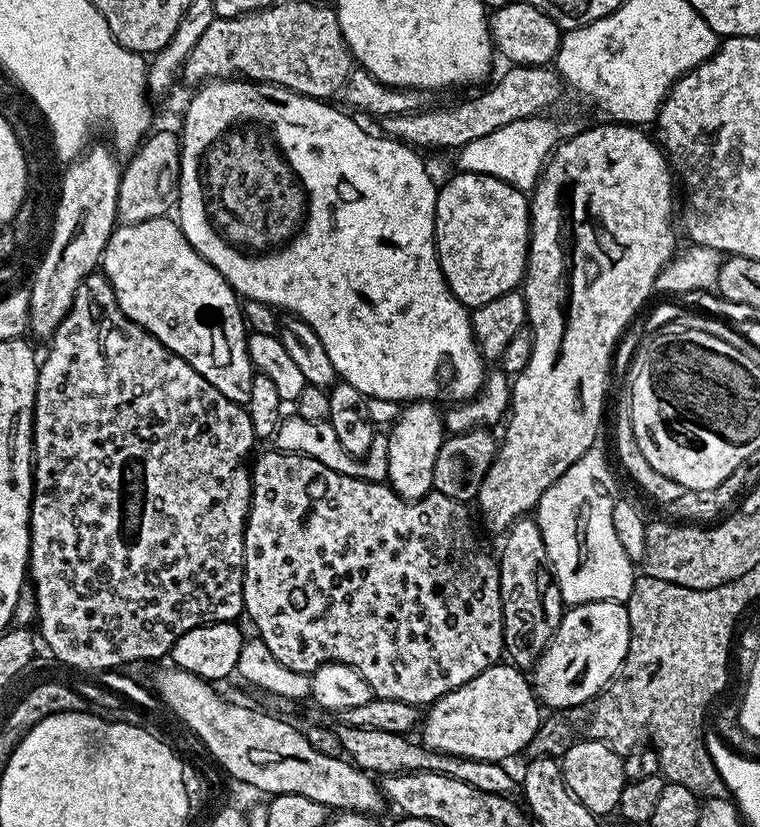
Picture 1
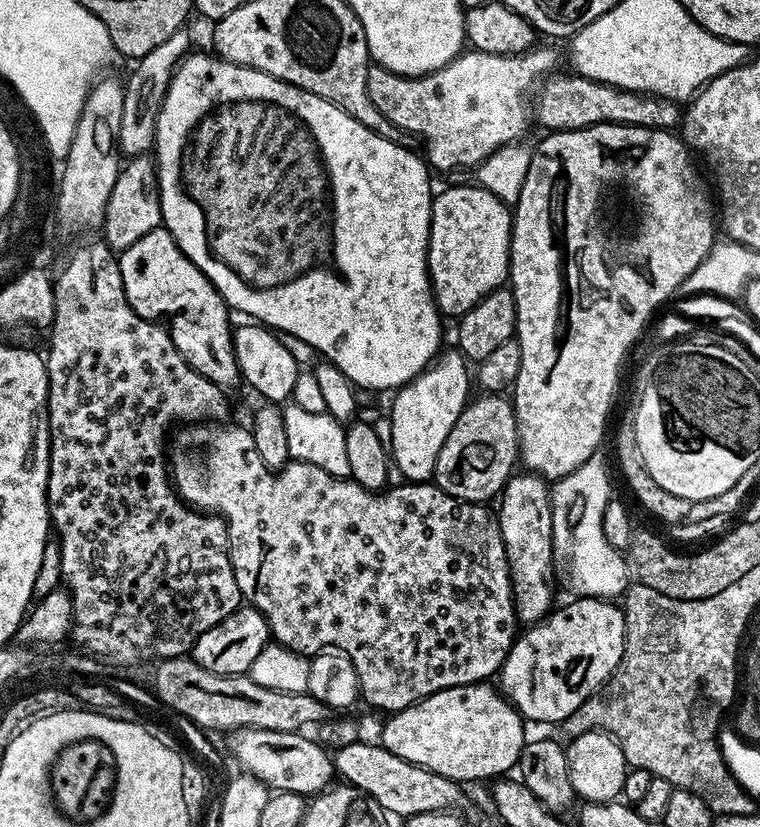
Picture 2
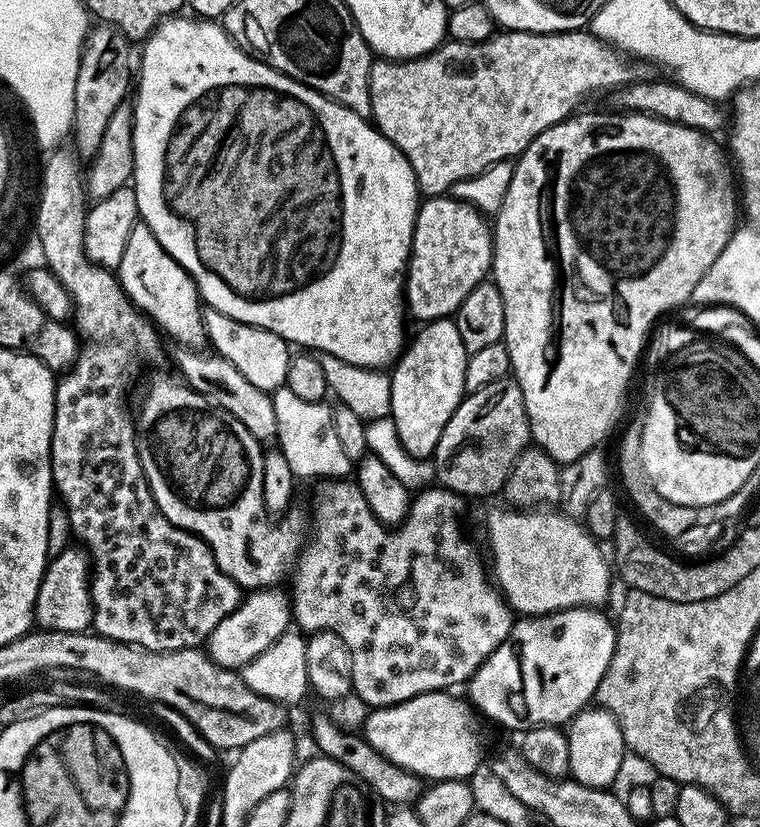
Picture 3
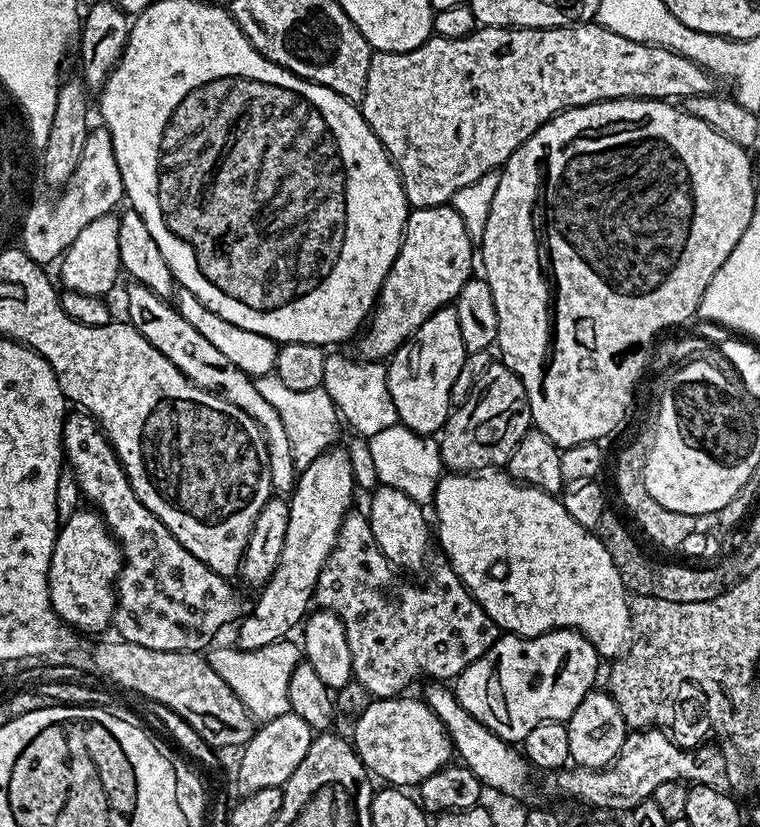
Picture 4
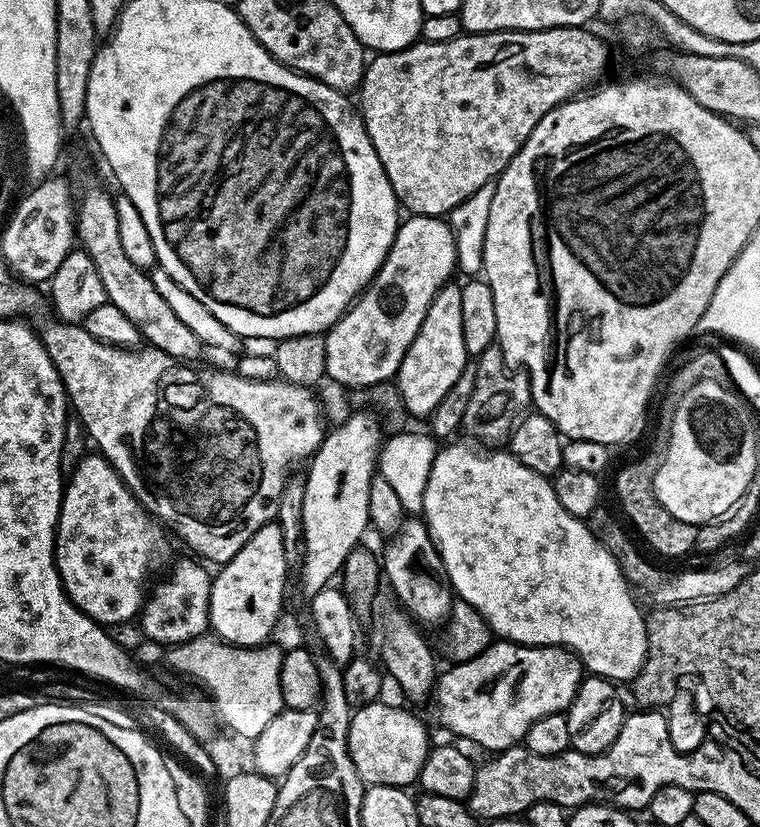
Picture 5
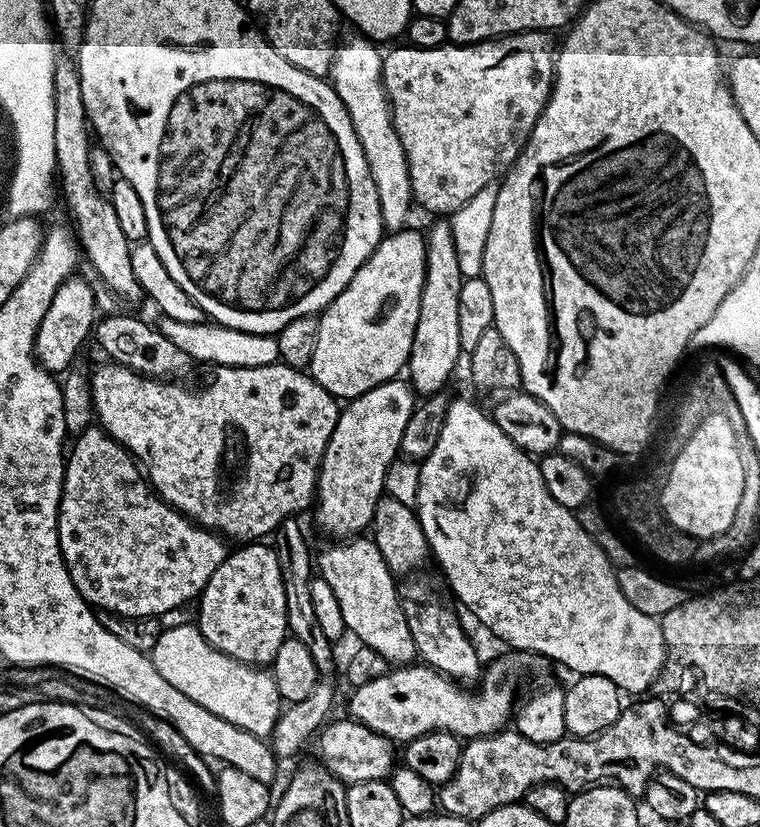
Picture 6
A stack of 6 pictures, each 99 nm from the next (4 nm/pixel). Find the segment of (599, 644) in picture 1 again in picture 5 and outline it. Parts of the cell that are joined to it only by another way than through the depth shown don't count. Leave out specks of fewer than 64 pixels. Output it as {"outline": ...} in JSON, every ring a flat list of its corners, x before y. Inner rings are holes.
{"outline":[[492,642,481,656,473,660,453,663,439,673,434,685,436,696,436,716,456,736,473,740,489,753,503,752,505,748,517,747,534,722,547,716,563,713,572,704,576,691,580,688,582,665,567,648,533,646,511,642]]}

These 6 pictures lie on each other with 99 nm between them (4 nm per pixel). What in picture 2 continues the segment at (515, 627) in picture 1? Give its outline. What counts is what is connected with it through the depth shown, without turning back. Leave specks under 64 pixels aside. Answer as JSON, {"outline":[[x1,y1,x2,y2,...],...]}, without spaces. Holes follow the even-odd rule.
{"outline":[[527,470,517,471,508,477,504,483,504,491,498,497,498,519,502,542,506,546,506,558,508,559,508,577,512,579,512,598,514,601,514,616,521,625,531,626,544,619,549,612,553,611,552,583,556,580,554,565,554,518,552,517,552,493,549,481]]}

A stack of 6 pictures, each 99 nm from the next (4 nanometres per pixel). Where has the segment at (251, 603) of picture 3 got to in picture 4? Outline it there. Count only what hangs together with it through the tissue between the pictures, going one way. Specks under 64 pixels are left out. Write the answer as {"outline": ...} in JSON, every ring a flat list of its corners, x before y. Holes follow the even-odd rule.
{"outline":[[333,446,327,452,316,458,310,466,304,468,298,476,296,489,290,493,288,500,288,525,286,526,286,542,282,550,282,558,271,579,259,589,260,601,239,621,240,640,239,647,261,648,270,646,276,640,285,639,292,627,299,625,309,615,310,607,316,594,316,583,330,558,330,554,336,549,336,539,340,534,340,528,344,524,344,517,353,507,352,495,358,492,358,485,354,478,350,458,343,447]]}

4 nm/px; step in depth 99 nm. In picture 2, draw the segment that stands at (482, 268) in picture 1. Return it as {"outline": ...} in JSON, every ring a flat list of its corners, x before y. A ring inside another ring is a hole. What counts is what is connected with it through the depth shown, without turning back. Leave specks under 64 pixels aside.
{"outline":[[475,182,456,184,445,192,437,191,432,201,432,221,428,235,428,279,432,281,432,296,445,317,459,318,473,308,486,294,508,280,508,263,512,245,513,209,500,201,490,190]]}

